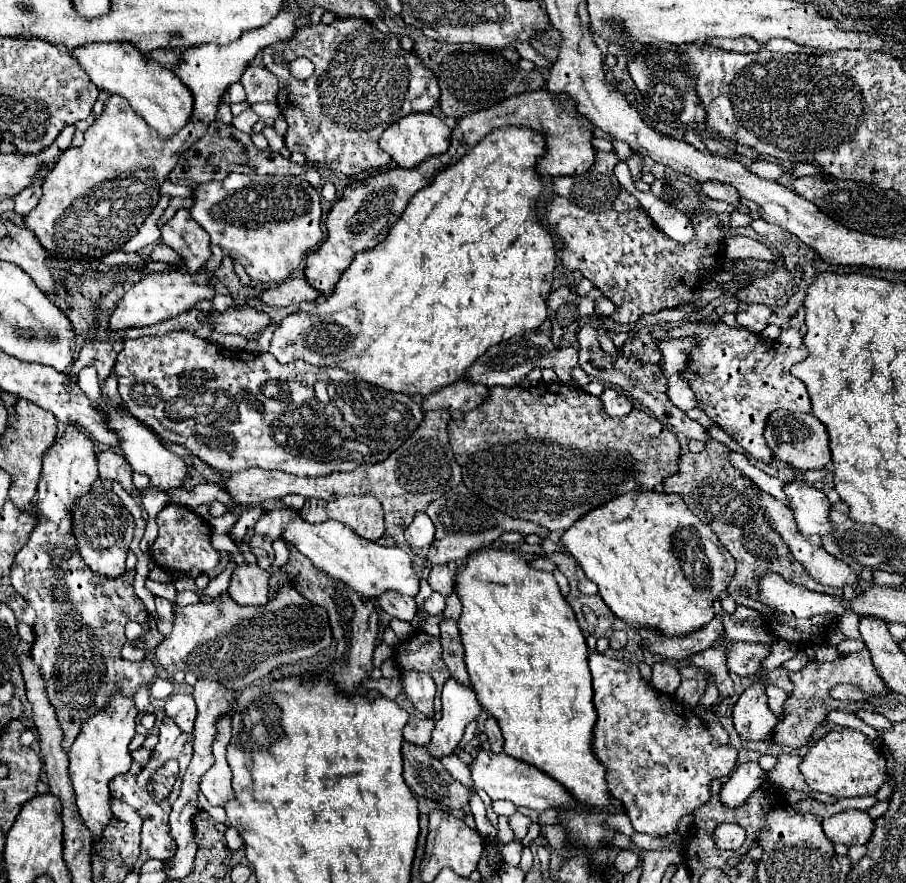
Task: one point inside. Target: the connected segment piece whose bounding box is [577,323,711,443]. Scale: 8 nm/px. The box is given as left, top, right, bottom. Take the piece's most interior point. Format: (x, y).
(647, 384)

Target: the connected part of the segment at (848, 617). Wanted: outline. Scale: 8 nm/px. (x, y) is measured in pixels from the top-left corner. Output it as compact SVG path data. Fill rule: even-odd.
M847 609L844 615L838 620L837 626L842 633L849 639L860 639L860 633L858 629L859 616L852 610Z

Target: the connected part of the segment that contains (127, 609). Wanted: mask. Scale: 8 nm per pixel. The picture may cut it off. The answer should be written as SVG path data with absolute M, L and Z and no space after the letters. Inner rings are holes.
M67 425L63 433L57 437L57 443L49 447L43 457L43 471L37 487L35 499L35 515L37 525L31 531L27 543L17 553L15 563L11 567L11 583L17 593L35 609L35 643L31 647L31 657L39 665L47 695L51 705L57 711L57 719L63 727L63 749L67 751L73 745L73 739L79 735L83 721L105 707L105 701L115 695L123 693L133 697L141 683L151 683L157 675L155 665L149 659L143 661L127 661L121 657L121 649L127 643L125 625L129 621L143 621L145 619L145 605L133 591L135 569L127 571L121 579L97 579L93 571L89 571L81 559L77 549L77 541L73 535L73 505L75 501L89 493L97 481L97 463L95 463L95 445L85 431L77 425Z

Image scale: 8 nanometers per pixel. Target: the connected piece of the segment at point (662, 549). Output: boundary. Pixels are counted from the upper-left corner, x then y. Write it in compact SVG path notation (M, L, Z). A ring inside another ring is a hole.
M657 491L625 493L577 521L561 537L567 551L579 561L583 573L597 583L601 599L625 625L655 629L667 637L687 637L713 619L713 601L729 585L735 573L735 559L721 545L717 535L703 523L679 495Z

